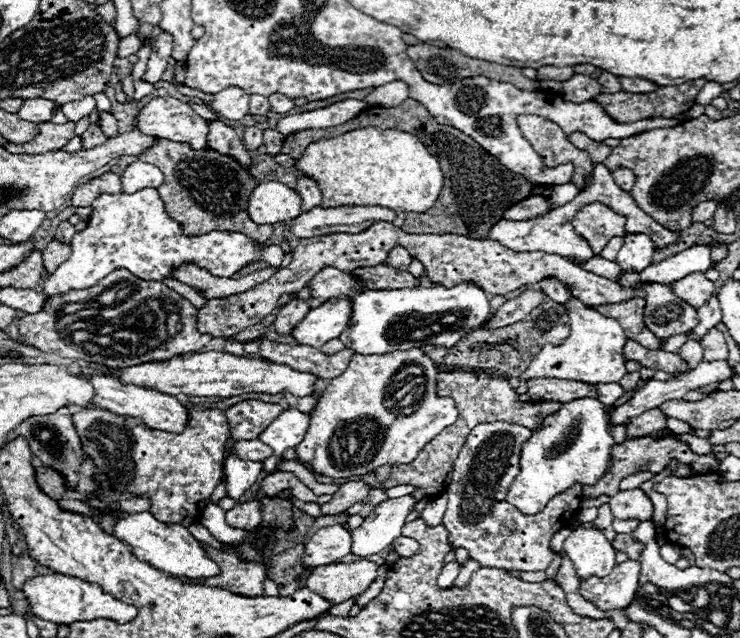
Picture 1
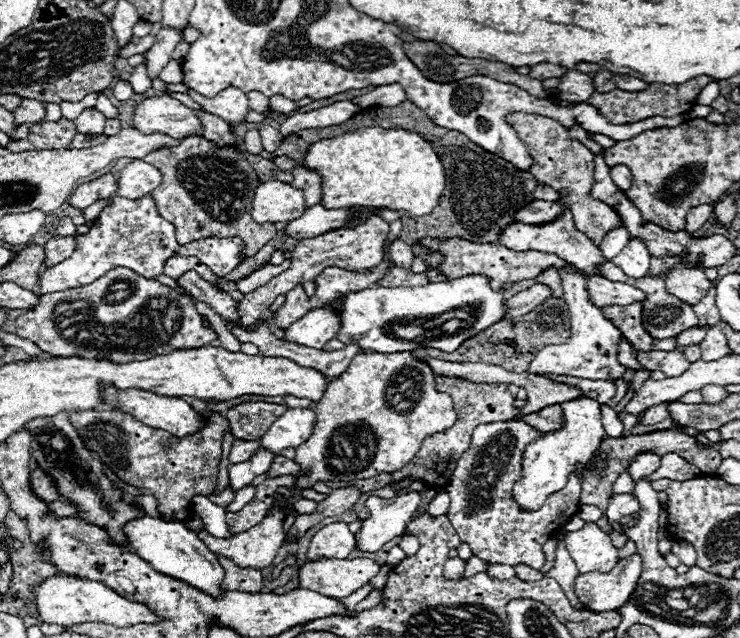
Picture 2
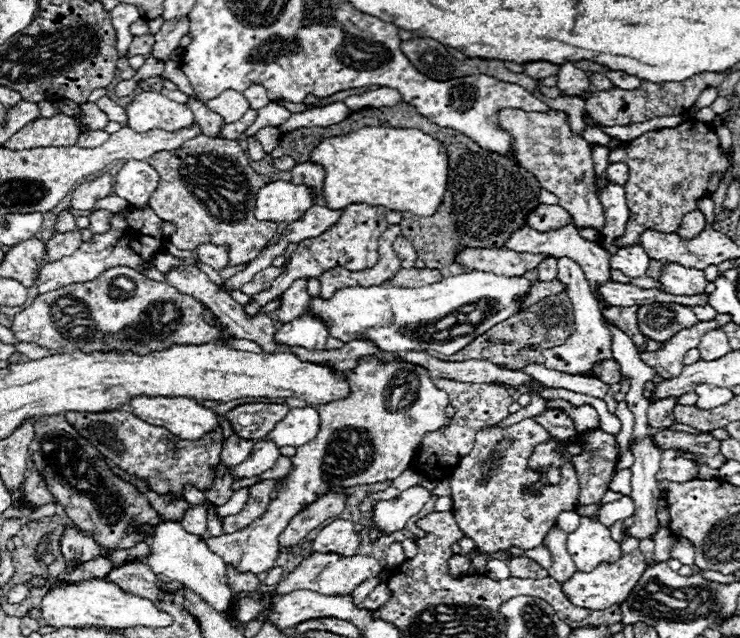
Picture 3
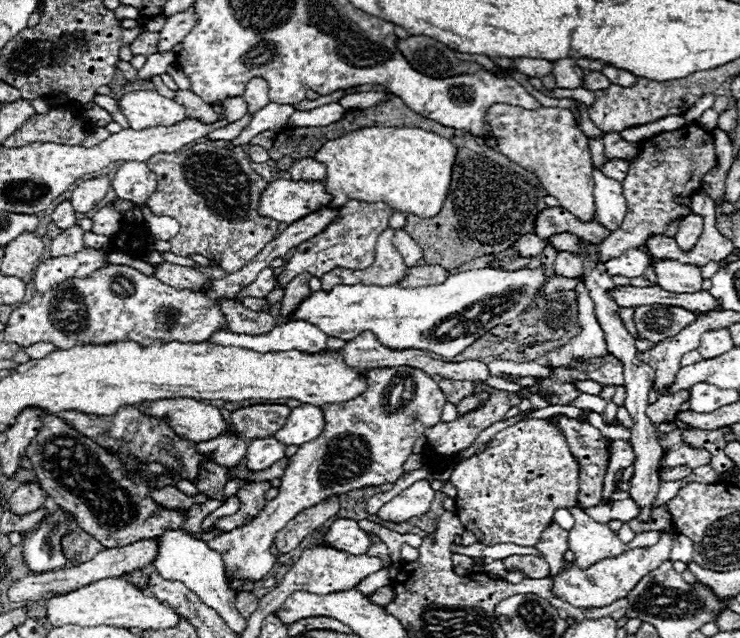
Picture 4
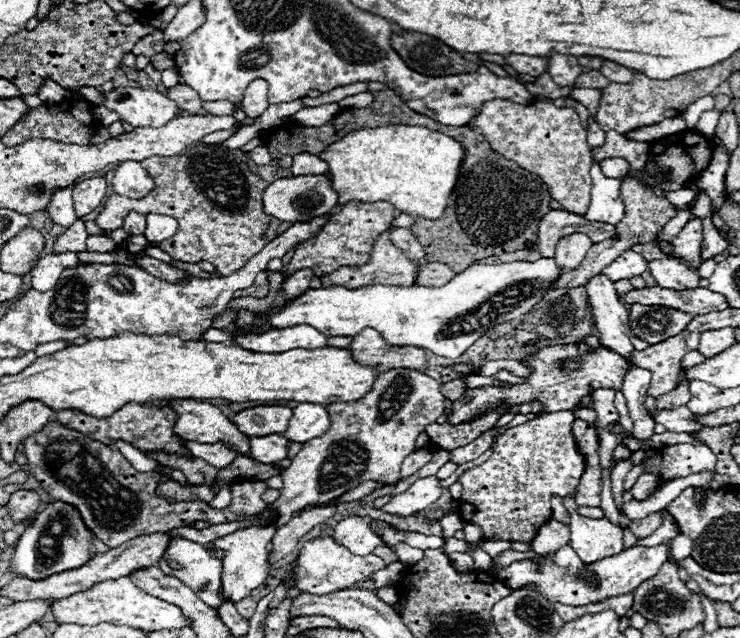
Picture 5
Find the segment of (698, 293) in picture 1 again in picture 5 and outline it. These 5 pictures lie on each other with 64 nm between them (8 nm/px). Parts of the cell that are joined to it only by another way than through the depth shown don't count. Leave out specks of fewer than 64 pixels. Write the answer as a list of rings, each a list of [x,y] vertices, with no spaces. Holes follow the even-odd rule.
[[[660,258],[648,262],[648,270],[652,272],[656,284],[668,290],[692,290],[698,288],[700,276],[696,270],[688,268],[688,264],[676,258]]]

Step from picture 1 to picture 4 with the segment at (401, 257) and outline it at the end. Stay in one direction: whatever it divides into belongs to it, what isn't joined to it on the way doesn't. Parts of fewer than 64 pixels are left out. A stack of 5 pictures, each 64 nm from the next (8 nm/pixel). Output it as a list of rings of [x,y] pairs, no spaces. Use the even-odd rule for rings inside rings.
[[[398,230],[392,240],[394,240],[396,250],[404,256],[404,264],[408,264],[408,268],[412,268],[412,264],[416,264],[422,258],[420,246],[404,230]]]

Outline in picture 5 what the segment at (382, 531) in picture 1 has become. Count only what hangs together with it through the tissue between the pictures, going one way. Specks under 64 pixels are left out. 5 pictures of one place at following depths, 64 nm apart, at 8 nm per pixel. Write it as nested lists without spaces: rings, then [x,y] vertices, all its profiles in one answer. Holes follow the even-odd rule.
[[[430,476],[430,478],[420,478],[416,480],[406,492],[394,496],[388,504],[382,506],[382,512],[386,514],[394,514],[394,516],[412,516],[418,514],[422,510],[428,510],[432,502],[436,502],[440,498],[442,488],[438,486],[438,478]]]

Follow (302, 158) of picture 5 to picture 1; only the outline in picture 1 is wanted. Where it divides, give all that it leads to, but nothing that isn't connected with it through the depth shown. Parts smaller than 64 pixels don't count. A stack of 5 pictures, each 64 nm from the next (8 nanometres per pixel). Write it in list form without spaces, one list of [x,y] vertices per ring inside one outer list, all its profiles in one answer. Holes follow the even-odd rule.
[[[298,176],[298,182],[296,182],[296,192],[300,192],[304,212],[306,212],[306,210],[312,210],[314,206],[320,206],[320,204],[322,204],[322,192],[320,192],[318,184],[316,184],[312,178]]]

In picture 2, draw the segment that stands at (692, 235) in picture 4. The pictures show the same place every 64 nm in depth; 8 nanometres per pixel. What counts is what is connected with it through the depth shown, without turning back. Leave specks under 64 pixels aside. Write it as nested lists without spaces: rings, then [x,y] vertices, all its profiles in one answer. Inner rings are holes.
[[[700,204],[696,208],[692,208],[688,214],[686,214],[686,232],[694,232],[698,228],[702,228],[704,222],[710,220],[710,216],[714,214],[714,204]]]

